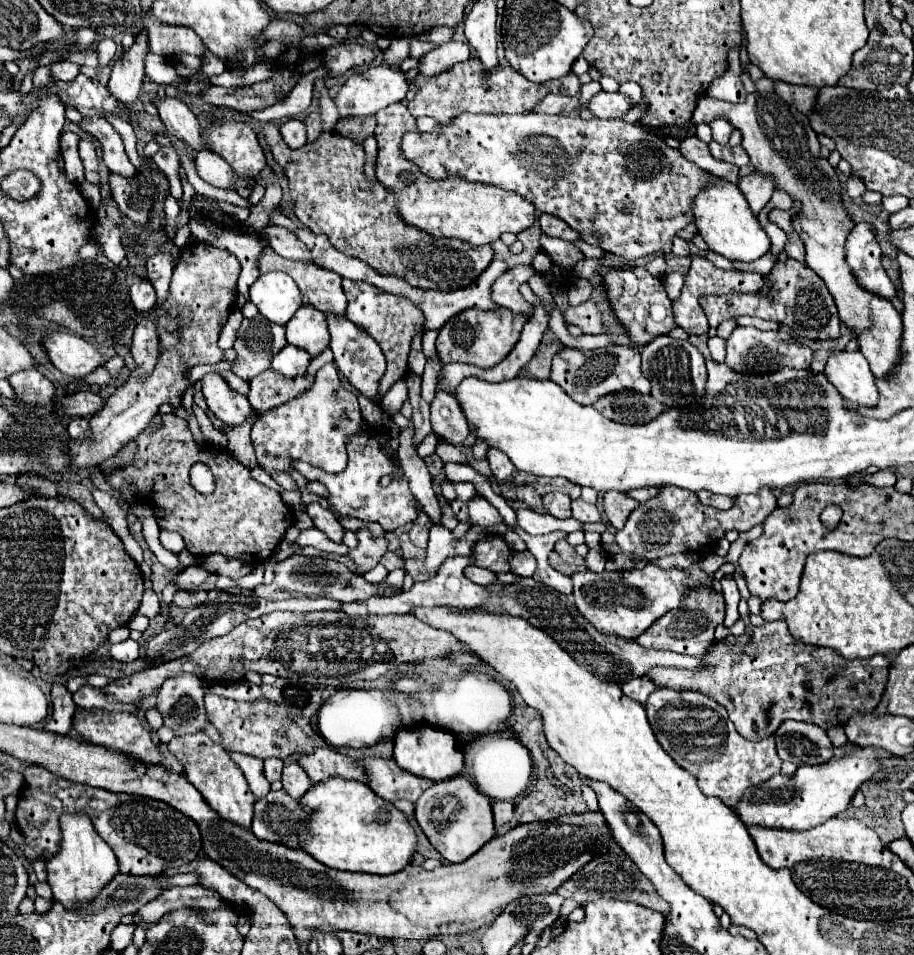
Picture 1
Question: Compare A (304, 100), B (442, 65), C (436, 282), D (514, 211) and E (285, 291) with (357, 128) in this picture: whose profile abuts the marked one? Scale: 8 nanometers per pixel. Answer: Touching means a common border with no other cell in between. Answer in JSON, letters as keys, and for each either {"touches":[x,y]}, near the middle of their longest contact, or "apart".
{"A":"apart","B":"apart","C":{"touches":[346,136]},"D":{"touches":[376,123]},"E":"apart"}

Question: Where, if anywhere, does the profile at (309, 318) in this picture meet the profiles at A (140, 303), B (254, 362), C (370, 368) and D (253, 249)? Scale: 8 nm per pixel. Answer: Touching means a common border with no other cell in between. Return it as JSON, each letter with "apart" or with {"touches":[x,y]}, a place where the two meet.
{"A":"apart","B":{"touches":[285,335]},"C":{"touches":[328,329]},"D":"apart"}

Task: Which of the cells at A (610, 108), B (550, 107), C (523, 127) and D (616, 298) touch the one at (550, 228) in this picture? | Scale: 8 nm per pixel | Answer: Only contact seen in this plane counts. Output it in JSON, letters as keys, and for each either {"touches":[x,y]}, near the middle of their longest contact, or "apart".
{"A":"apart","B":"apart","C":{"touches":[562,221]},"D":"apart"}

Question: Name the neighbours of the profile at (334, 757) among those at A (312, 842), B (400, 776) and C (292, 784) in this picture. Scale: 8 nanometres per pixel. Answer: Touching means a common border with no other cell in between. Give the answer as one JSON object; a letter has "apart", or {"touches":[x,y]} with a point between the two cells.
{"A":{"touches":[341,777]},"B":{"touches":[365,770]},"C":{"touches":[302,769]}}

